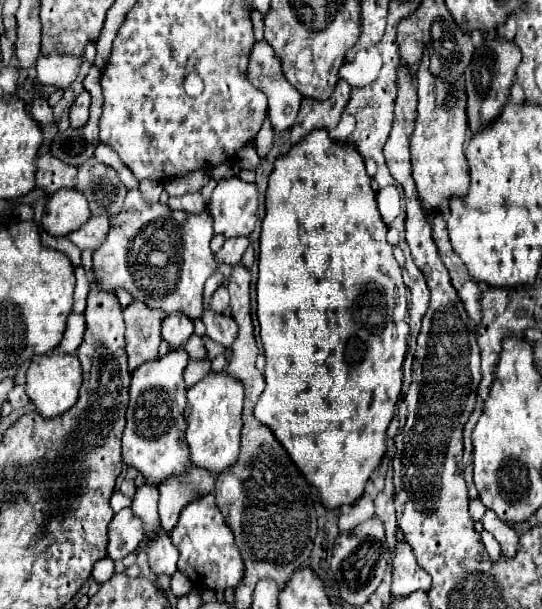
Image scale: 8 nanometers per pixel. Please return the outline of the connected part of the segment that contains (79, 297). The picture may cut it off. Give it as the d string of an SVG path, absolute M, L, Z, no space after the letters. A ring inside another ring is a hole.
M80 265L74 267L74 275L76 275L76 289L74 289L74 313L84 313L86 309L86 295L88 295L88 277L84 273L84 269Z

